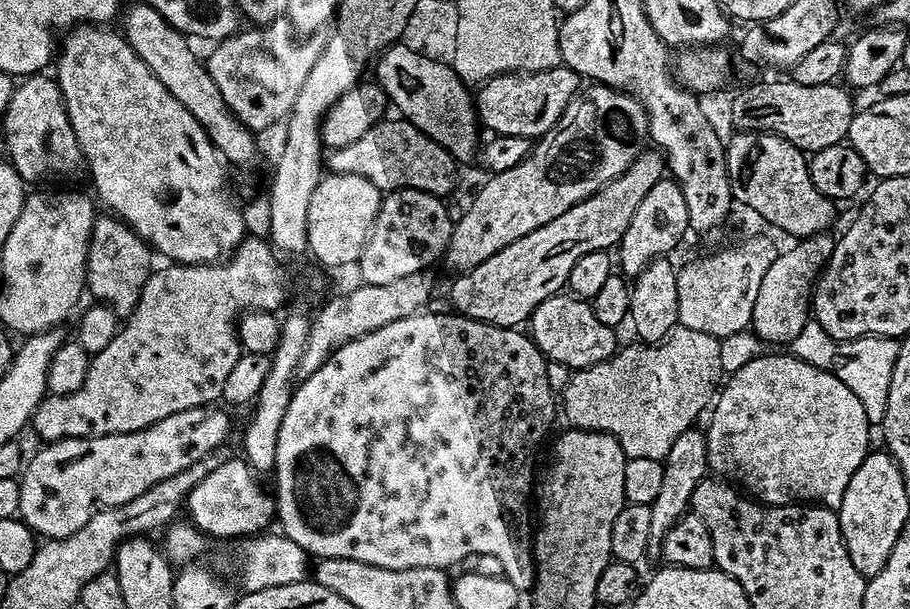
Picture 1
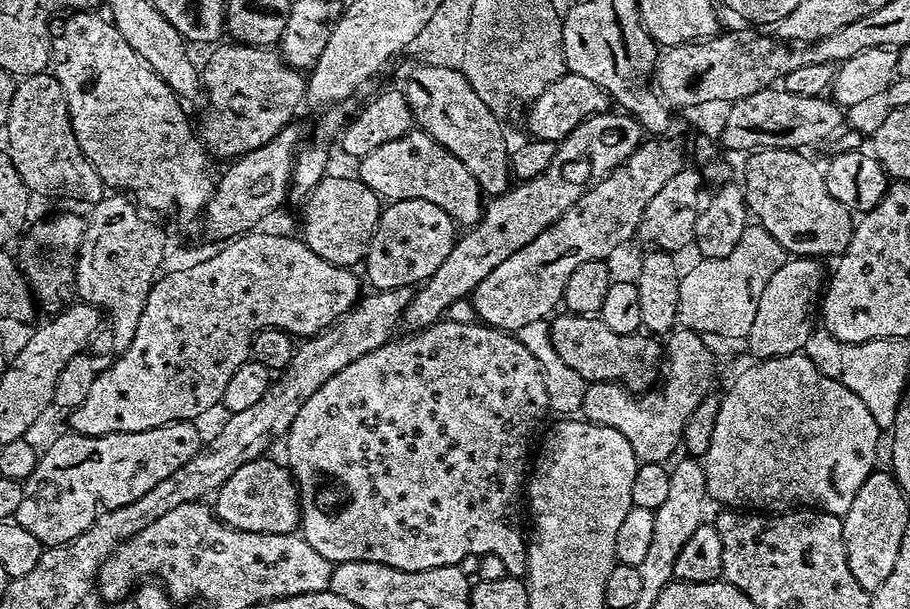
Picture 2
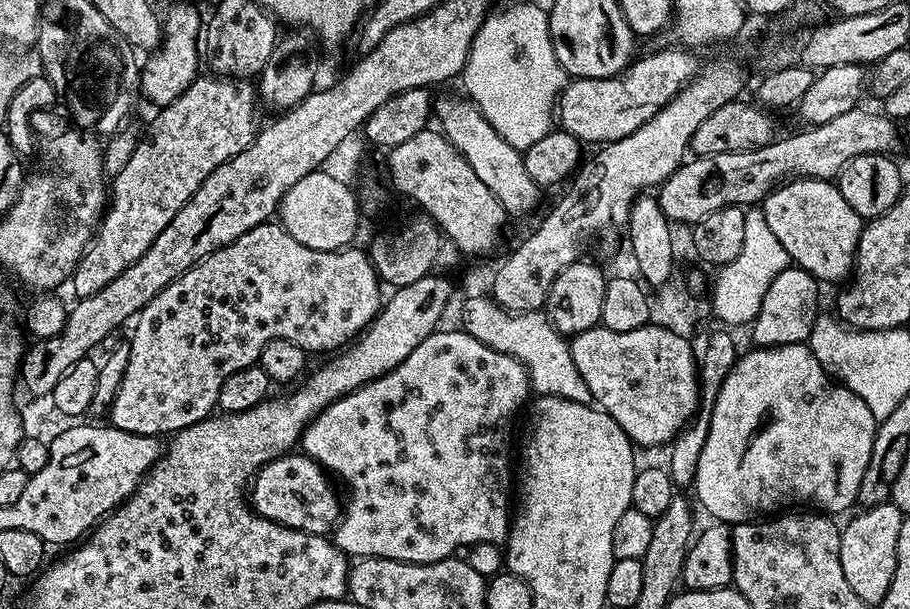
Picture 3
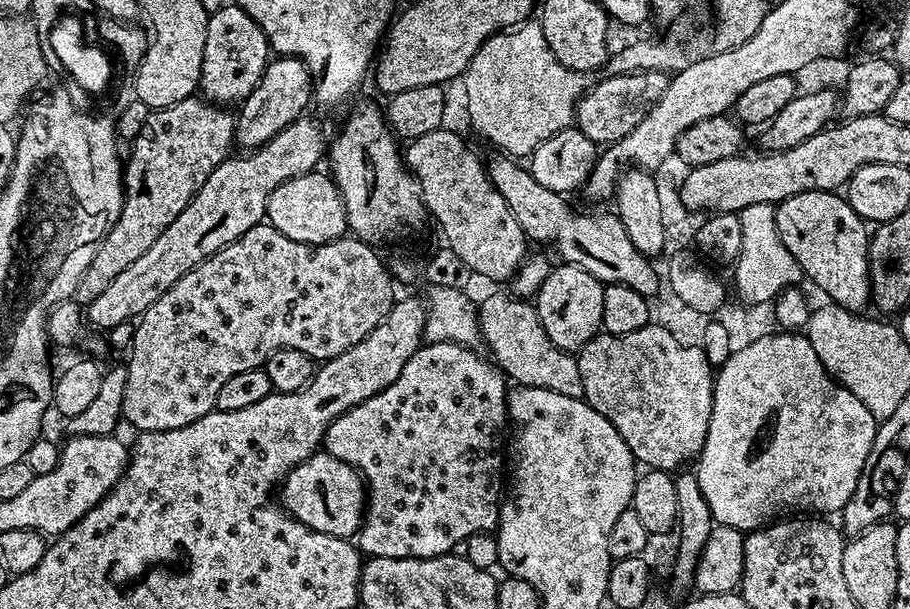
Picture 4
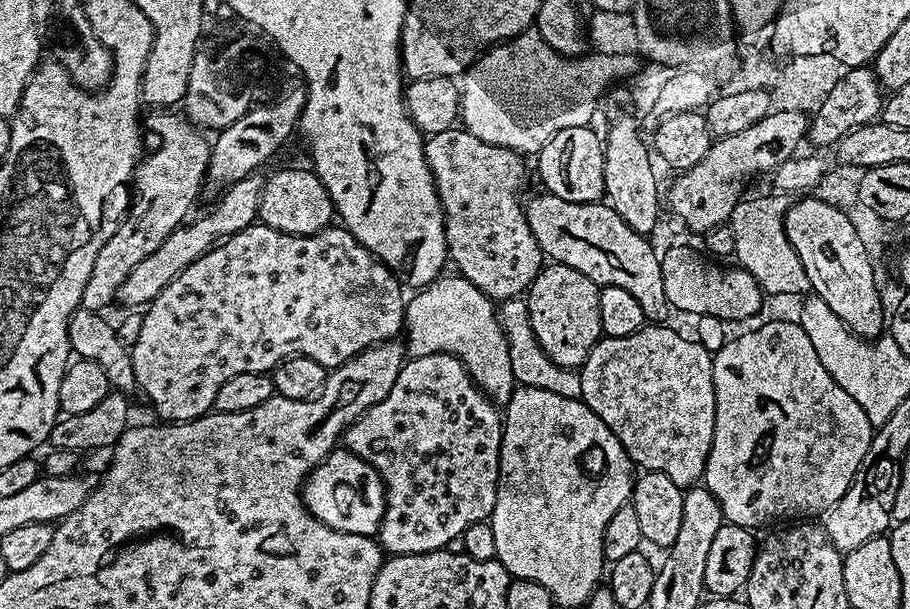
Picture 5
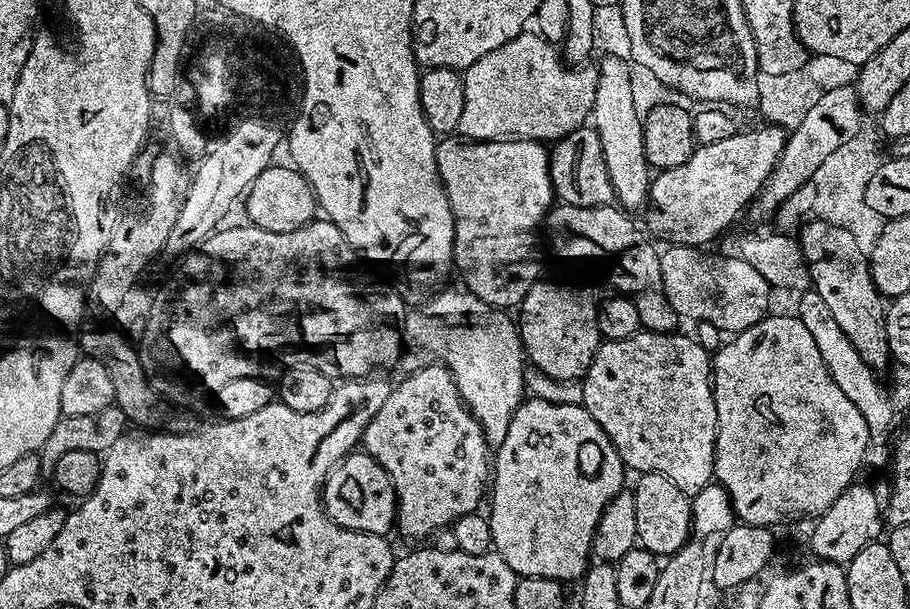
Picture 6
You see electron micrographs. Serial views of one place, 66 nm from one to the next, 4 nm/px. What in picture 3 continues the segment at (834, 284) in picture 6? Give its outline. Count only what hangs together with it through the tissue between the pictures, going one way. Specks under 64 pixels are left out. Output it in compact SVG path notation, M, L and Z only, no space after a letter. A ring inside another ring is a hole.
M793 178L780 185L762 201L762 211L766 218L766 226L770 226L774 238L782 242L782 246L788 252L789 261L795 267L802 268L817 281L849 279L852 266L856 263L856 247L860 241L860 232L864 228L865 221L842 198L839 187L832 180L810 180L807 178Z

